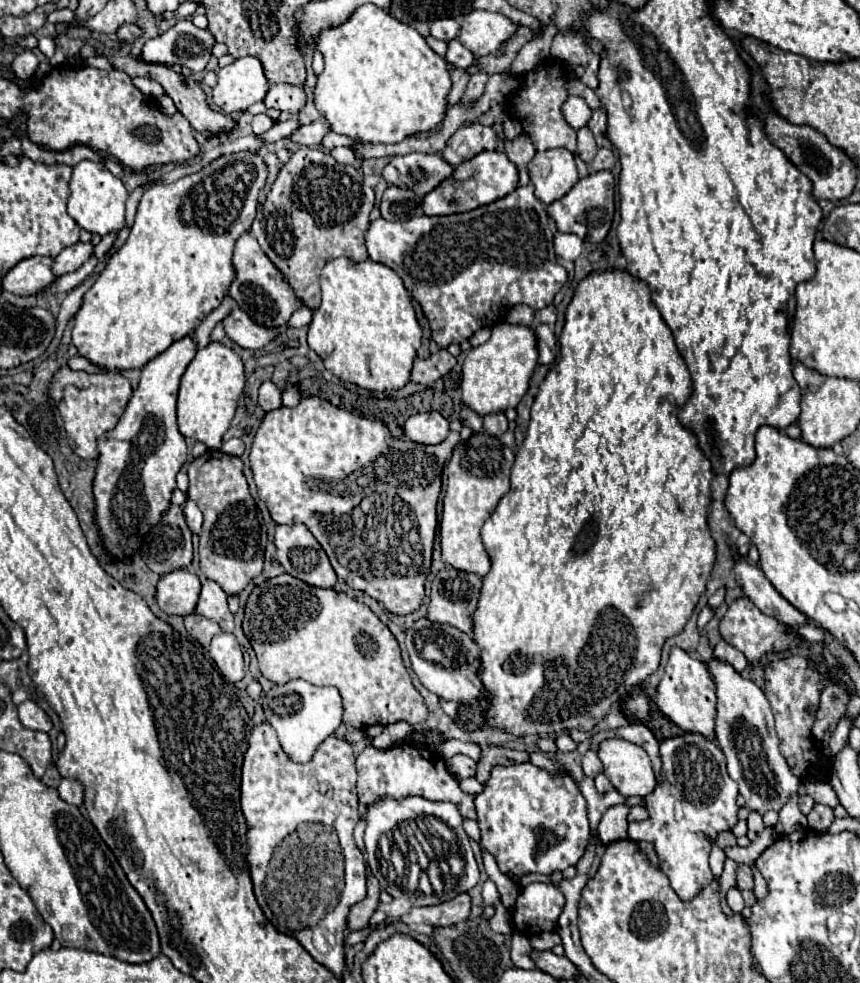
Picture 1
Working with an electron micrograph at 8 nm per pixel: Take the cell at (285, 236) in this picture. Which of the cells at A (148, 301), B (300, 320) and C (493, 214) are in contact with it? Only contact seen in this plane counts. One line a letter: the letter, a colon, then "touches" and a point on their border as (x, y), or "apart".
A: touches (255, 217)
B: touches (308, 306)
C: touches (364, 241)

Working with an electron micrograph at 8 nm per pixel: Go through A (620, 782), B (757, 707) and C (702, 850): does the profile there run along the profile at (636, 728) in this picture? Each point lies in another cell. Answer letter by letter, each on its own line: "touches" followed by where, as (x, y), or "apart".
A: touches (645, 752)
B: apart
C: touches (661, 765)

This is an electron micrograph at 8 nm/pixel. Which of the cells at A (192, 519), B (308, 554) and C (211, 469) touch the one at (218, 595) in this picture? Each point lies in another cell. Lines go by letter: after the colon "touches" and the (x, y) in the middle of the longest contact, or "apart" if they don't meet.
A: apart
B: apart
C: touches (218, 585)

